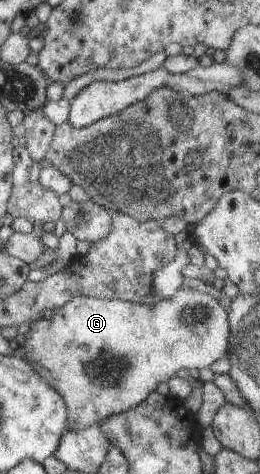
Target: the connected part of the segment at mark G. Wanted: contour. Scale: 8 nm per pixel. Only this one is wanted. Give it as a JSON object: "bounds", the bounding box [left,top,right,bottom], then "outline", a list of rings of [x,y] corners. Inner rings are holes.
{"bounds":[21,286,229,431],"outline":[[[182,286],[177,292],[168,299],[155,300],[152,305],[141,303],[132,303],[122,301],[121,299],[100,299],[97,297],[75,297],[66,302],[62,307],[54,308],[53,318],[37,319],[34,323],[27,325],[22,331],[25,336],[25,342],[21,347],[21,353],[24,359],[31,365],[32,369],[44,378],[44,381],[55,389],[55,392],[61,396],[66,404],[68,419],[66,420],[65,429],[67,431],[78,431],[88,429],[90,426],[101,426],[108,418],[130,411],[139,406],[151,393],[156,392],[156,386],[161,382],[167,382],[169,378],[177,376],[175,372],[185,368],[185,370],[200,370],[207,368],[215,361],[223,360],[222,358],[228,354],[229,346],[229,319],[228,314],[217,299],[213,298],[209,293],[199,291],[191,287]]]}

